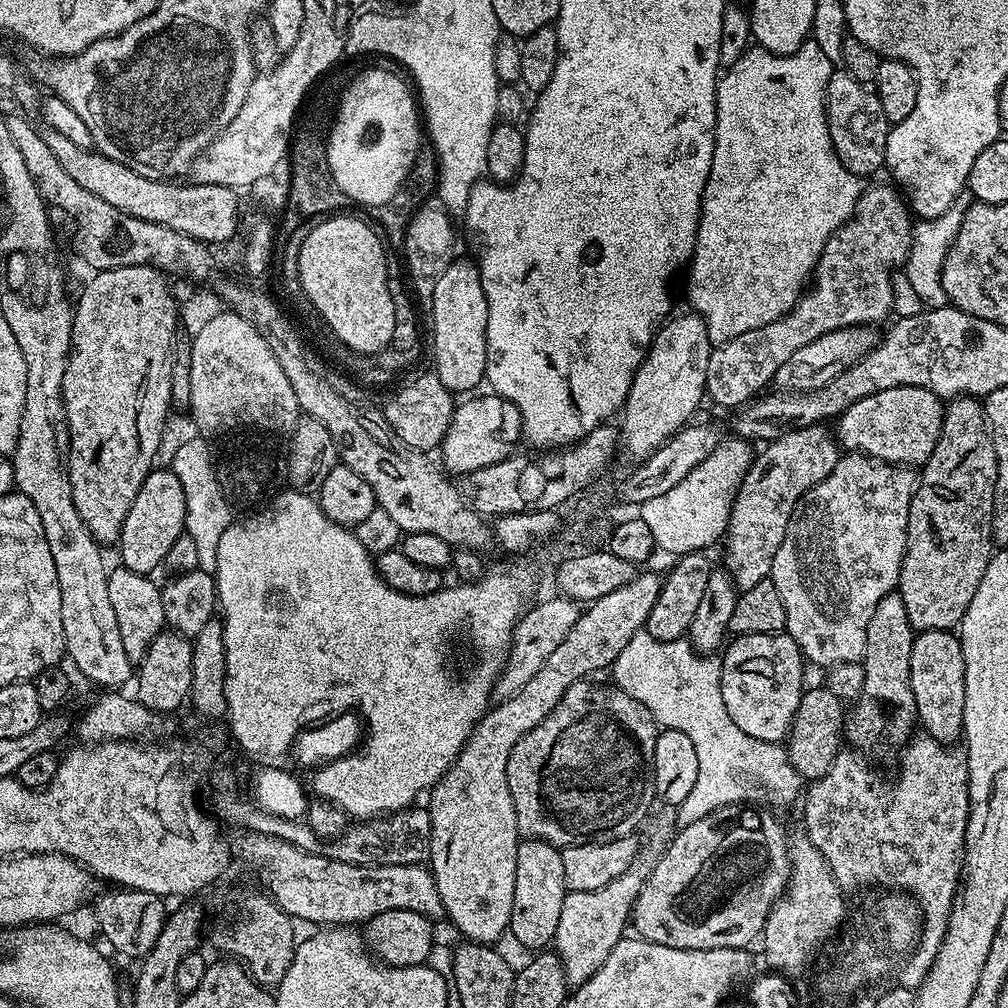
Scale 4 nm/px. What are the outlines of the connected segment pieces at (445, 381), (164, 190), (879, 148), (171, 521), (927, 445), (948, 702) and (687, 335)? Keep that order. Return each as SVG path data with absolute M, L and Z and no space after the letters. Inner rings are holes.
M460 258L453 259L449 269L442 274L442 278L438 281L438 286L434 289L434 294L430 299L432 305L432 352L436 355L436 365L434 371L438 378L442 378L442 386L446 386L453 394L460 394L460 392L468 392L464 394L472 394L477 391L479 384L485 383L486 377L484 371L486 370L486 318L488 317L488 303L486 302L486 294L482 290L482 278L480 277L480 269L476 267L471 259L460 260Z
M48 130L43 133L50 154L58 158L58 163L82 190L90 190L102 202L110 202L118 210L146 222L161 224L163 228L178 230L195 240L202 240L209 246L224 244L236 232L240 224L240 200L237 189L217 184L198 184L187 182L169 182L151 180L122 162L114 162L109 156L103 156L92 148L79 148L62 134Z
M848 70L833 71L826 86L826 114L832 149L838 154L842 166L856 176L868 178L871 172L885 167L884 155L888 141L889 123L882 114L882 102L878 102L871 87L863 88Z
M159 468L149 472L146 482L142 482L142 490L130 502L130 514L126 514L118 541L119 563L143 576L155 573L155 568L165 563L171 547L185 533L185 491L173 471Z
M898 386L854 402L854 406L847 408L835 421L834 435L839 447L848 452L863 452L887 464L922 466L938 442L938 434L942 434L944 409L941 397L930 390Z
M952 630L916 632L910 650L910 690L914 690L916 718L923 731L938 742L952 746L964 735L962 710L966 706L966 662L962 658L959 635Z
M695 314L687 315L673 315L657 331L656 337L652 339L652 347L648 349L642 366L634 376L630 394L626 398L622 415L619 417L620 444L623 451L625 448L636 462L644 461L648 456L659 450L675 432L679 432L681 428L685 427L695 417L692 415L699 410L700 403L705 403L706 366L710 362L710 354L714 345L710 342L708 327L702 317Z

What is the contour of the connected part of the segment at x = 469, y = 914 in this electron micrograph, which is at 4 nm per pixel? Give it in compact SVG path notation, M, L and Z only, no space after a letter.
M641 571L626 586L621 586L619 590L613 590L611 594L605 594L604 597L591 601L581 611L578 622L574 622L574 626L570 630L570 634L566 634L566 638L562 638L562 643L550 654L550 658L546 658L546 662L542 664L542 670L538 670L538 674L534 674L534 678L530 678L530 682L526 682L526 686L522 686L514 695L501 699L495 706L489 707L485 712L483 719L476 724L472 730L472 736L464 744L464 749L458 754L458 758L448 768L448 773L441 778L436 787L431 789L432 804L427 805L428 813L432 815L432 855L430 857L430 871L434 882L438 886L438 892L442 898L444 913L447 919L452 919L452 924L458 931L464 935L465 941L473 944L485 944L487 946L499 945L499 940L506 936L509 931L508 923L510 922L510 914L514 906L514 874L518 870L518 846L522 839L518 830L518 818L514 814L514 802L510 798L510 786L506 782L506 762L510 758L510 750L514 750L514 746L518 746L518 742L526 734L530 734L530 730L534 730L534 726L538 726L538 722L542 722L550 714L550 710L554 710L554 706L558 706L558 702L562 702L562 694L566 694L566 690L572 684L578 683L580 680L591 677L591 672L600 672L611 669L614 661L618 658L618 654L622 654L626 642L630 642L630 638L634 638L634 634L641 631L647 625L650 618L650 610L654 610L654 602L658 602L658 594L660 593L660 585L662 583L661 573Z

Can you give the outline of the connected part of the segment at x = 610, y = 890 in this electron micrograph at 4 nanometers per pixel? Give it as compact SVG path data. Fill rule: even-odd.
M656 832L636 853L636 860L630 867L598 890L585 892L569 891L562 902L562 915L558 917L558 930L554 941L554 951L560 957L564 973L573 989L581 988L600 969L602 962L610 958L610 950L624 939L630 924L632 907L636 895L650 878L654 866L663 856L666 836ZM625 928L625 929L624 929Z

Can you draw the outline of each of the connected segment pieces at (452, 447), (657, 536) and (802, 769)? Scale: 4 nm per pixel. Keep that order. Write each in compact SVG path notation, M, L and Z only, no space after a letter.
M487 394L473 395L463 404L457 403L456 413L452 415L450 426L444 435L444 441L438 449L438 460L444 472L457 472L460 478L467 477L469 472L494 466L513 455L516 443L521 443L524 427L518 406L514 406L503 396Z
M721 439L720 445L702 462L698 462L698 466L694 466L694 470L678 482L678 486L639 505L639 518L646 522L646 530L650 530L661 553L669 552L672 558L679 558L691 552L704 552L711 544L719 545L725 539L732 500L754 459L751 443L731 439Z
M820 686L820 688L809 687L805 691L796 711L792 729L788 731L786 737L790 762L794 766L794 770L805 781L811 782L822 778L822 774L826 774L826 770L830 770L834 758L842 750L845 719L845 701L839 700L829 688L826 686Z

